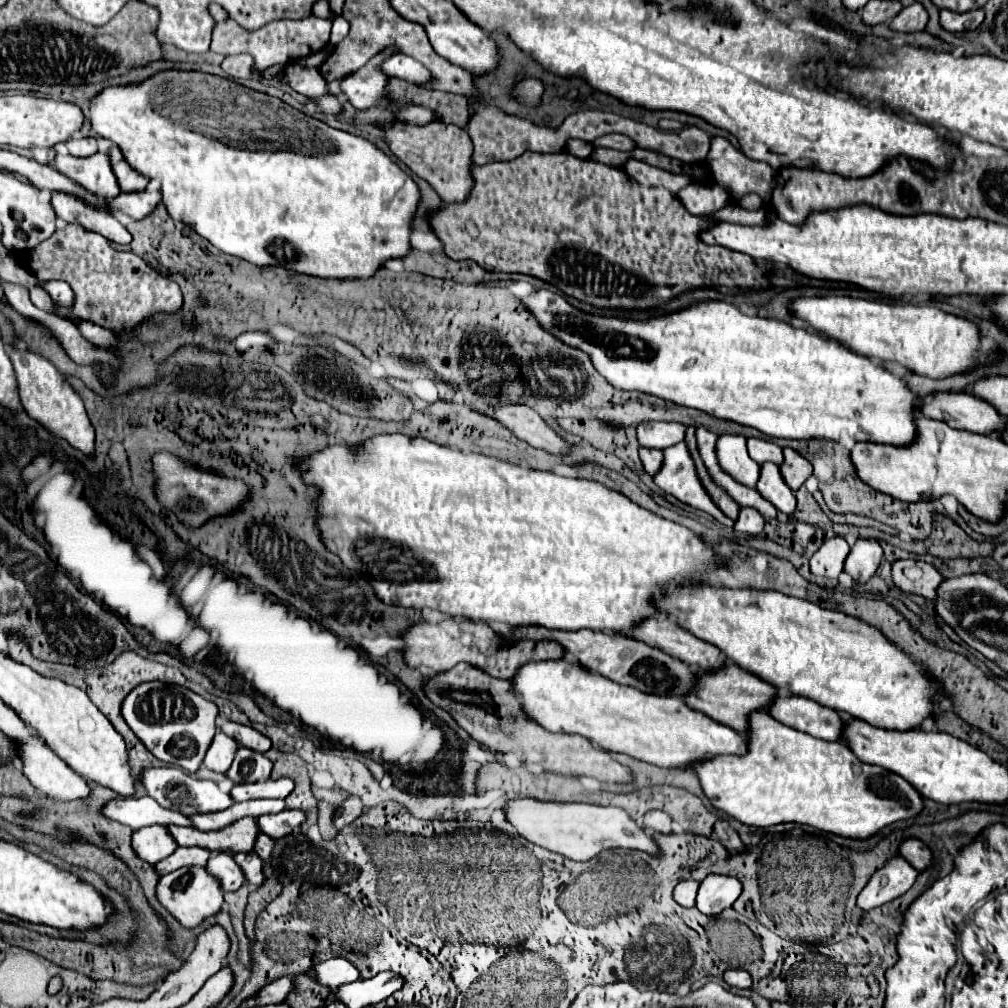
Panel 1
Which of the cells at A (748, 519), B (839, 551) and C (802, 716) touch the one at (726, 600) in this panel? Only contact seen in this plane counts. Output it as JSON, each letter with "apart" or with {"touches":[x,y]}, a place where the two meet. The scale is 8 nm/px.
{"A":"apart","B":"apart","C":{"touches":[814,701]}}

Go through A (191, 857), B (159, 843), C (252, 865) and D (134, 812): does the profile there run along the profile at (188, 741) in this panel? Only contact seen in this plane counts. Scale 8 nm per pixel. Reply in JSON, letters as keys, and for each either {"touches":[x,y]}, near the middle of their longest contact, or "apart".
{"A":"apart","B":"apart","C":"apart","D":"apart"}

